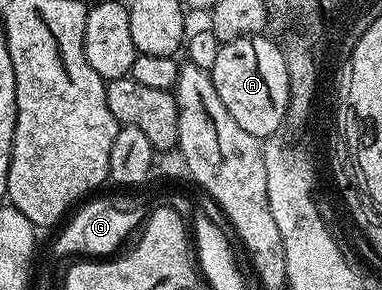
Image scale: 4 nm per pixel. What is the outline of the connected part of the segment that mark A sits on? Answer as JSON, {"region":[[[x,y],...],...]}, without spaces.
{"region":[[[265,33],[245,34],[231,42],[221,43],[216,52],[216,64],[212,64],[209,74],[212,83],[216,86],[217,95],[228,108],[229,115],[240,124],[241,128],[244,128],[245,132],[250,132],[252,136],[261,140],[277,135],[274,133],[281,128],[282,121],[287,121],[288,118],[289,82],[284,56],[272,37]]]}

